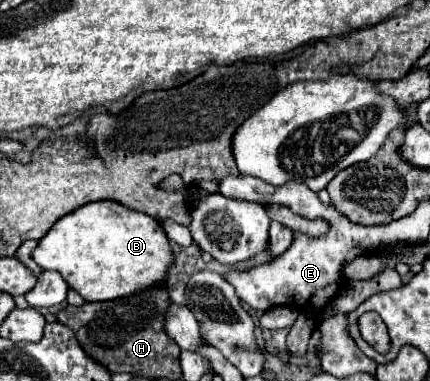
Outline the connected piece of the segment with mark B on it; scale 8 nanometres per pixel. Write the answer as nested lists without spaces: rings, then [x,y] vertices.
[[[91,203],[71,211],[51,227],[31,253],[41,269],[57,271],[85,301],[107,301],[151,287],[167,275],[173,263],[169,239],[157,219],[141,211],[127,211],[115,203]]]

